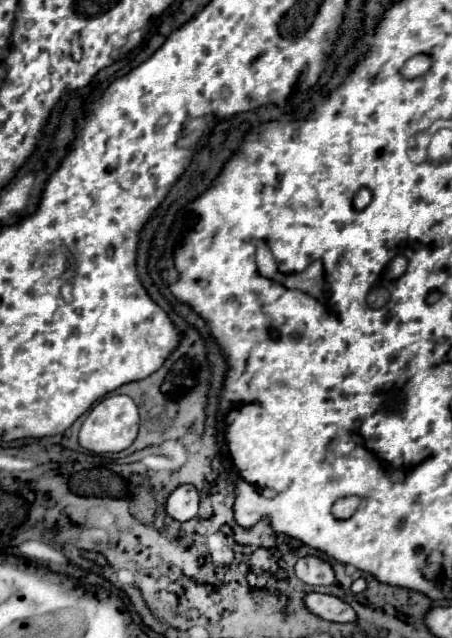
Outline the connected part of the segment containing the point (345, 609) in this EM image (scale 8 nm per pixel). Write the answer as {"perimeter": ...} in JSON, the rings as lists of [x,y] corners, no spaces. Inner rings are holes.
{"perimeter":[[[309,593],[305,595],[305,603],[315,615],[329,621],[355,621],[357,619],[353,607],[335,595]]]}

